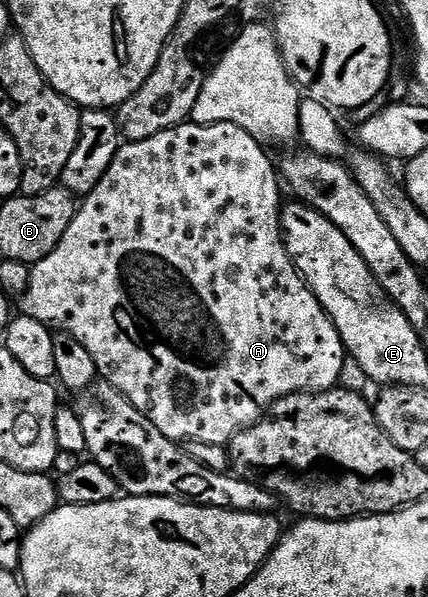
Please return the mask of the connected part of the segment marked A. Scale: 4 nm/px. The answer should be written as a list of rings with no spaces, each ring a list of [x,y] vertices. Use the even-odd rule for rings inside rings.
[[[217,121],[214,125],[183,123],[174,129],[160,131],[160,135],[152,135],[152,139],[123,144],[100,183],[85,194],[78,214],[72,219],[68,231],[64,231],[60,243],[49,255],[33,262],[30,286],[20,297],[21,312],[25,316],[76,335],[76,339],[88,347],[88,355],[92,355],[98,368],[98,377],[113,389],[120,390],[169,441],[229,446],[230,440],[241,429],[249,429],[263,420],[264,413],[258,409],[265,405],[266,408],[273,406],[275,401],[290,393],[333,389],[341,382],[338,380],[346,361],[348,365],[345,343],[314,292],[298,273],[286,250],[286,242],[282,240],[282,214],[278,201],[280,173],[275,162],[273,165],[262,149],[265,149],[263,142],[248,135],[244,127],[236,127],[227,121]],[[130,365],[142,365],[142,386],[139,389],[130,385]]]

